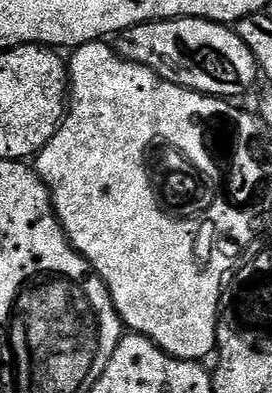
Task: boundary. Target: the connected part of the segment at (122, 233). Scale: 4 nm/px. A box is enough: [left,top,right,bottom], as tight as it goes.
[35,41,226,361]

